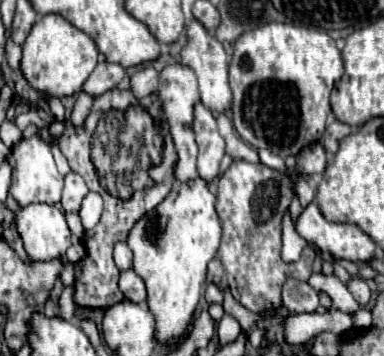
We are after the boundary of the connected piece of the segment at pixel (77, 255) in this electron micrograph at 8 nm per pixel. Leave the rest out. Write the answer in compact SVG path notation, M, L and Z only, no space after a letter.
M74 239L74 243L70 245L70 249L66 251L64 259L66 259L66 261L70 261L70 263L76 263L76 261L80 261L84 255L86 255L86 251L84 251L82 241L80 241L80 239Z

